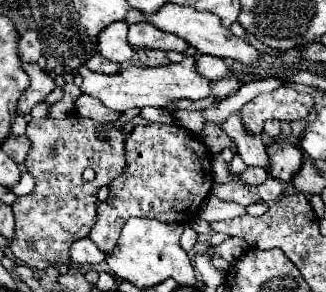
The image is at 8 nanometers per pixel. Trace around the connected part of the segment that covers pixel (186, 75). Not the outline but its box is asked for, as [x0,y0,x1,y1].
[78,56,210,110]

